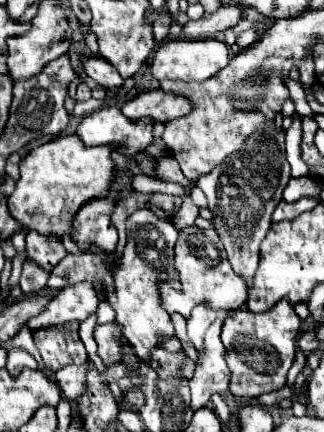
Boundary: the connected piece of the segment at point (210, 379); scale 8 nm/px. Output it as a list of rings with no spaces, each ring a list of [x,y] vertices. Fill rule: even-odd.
[[[206,302],[194,306],[192,316],[188,318],[188,338],[194,342],[196,350],[198,350],[198,362],[196,362],[196,370],[194,376],[188,380],[190,384],[190,392],[192,392],[192,406],[194,408],[202,408],[210,402],[210,396],[214,392],[226,392],[228,384],[230,384],[230,370],[226,366],[226,348],[220,340],[220,330],[222,324],[226,320],[226,316],[232,310],[214,310],[210,308]]]

